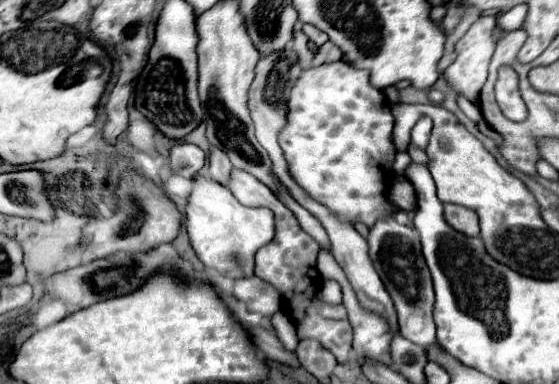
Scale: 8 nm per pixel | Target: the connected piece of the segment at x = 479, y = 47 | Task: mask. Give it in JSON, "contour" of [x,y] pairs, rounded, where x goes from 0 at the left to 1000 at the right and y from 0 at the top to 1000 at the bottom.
{"contour":[[[859,42],[816,109],[812,130],[819,151],[791,193],[798,214],[809,214],[812,234],[862,234],[887,125],[887,109],[880,104],[884,68],[887,42]]]}

